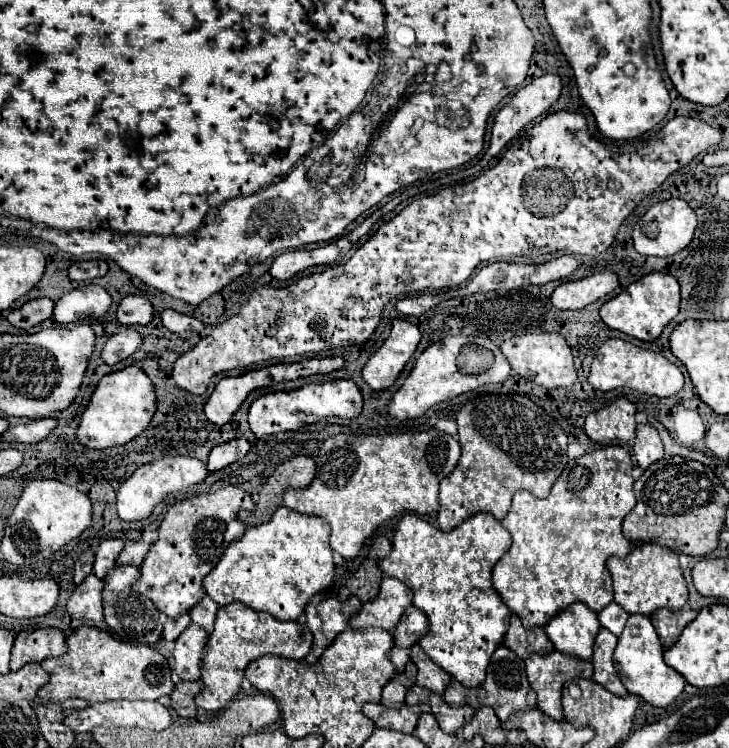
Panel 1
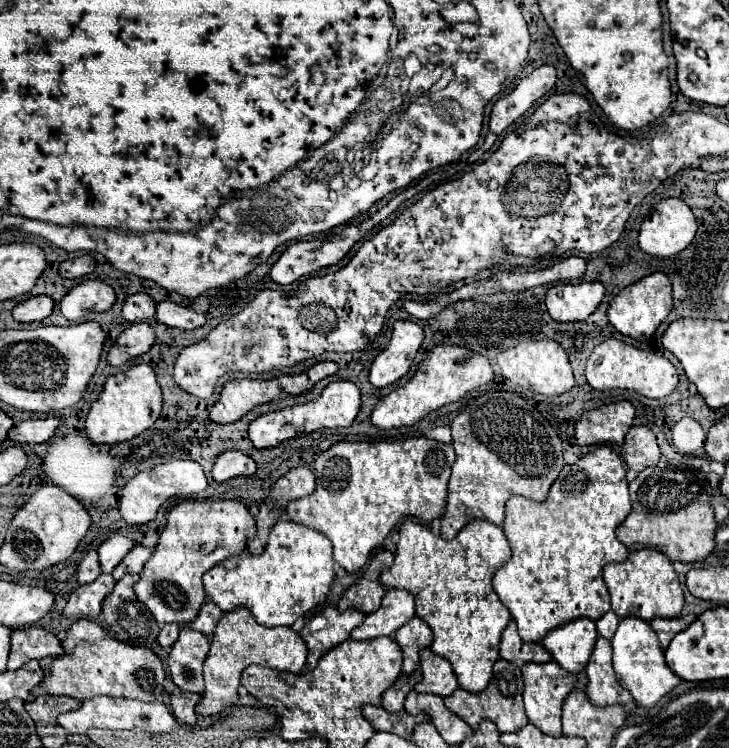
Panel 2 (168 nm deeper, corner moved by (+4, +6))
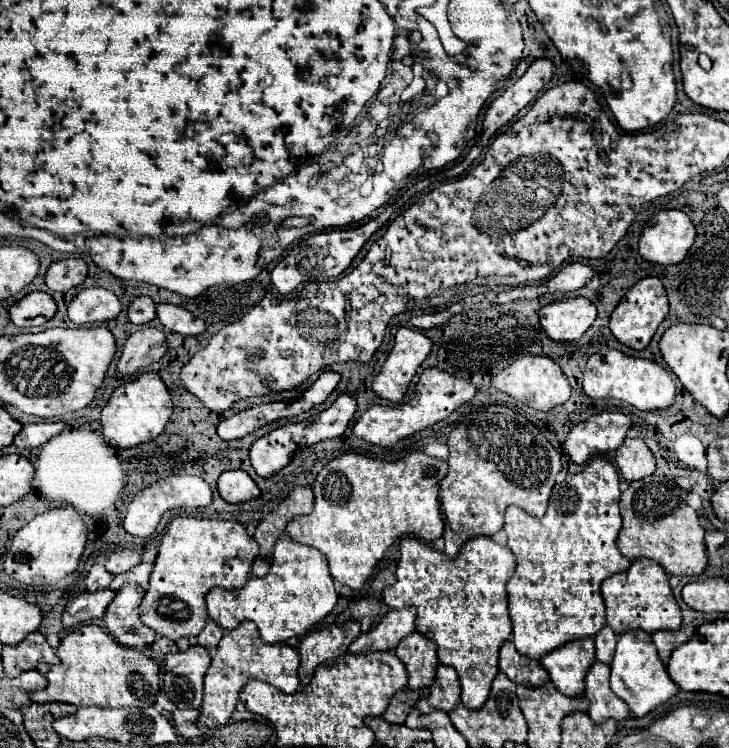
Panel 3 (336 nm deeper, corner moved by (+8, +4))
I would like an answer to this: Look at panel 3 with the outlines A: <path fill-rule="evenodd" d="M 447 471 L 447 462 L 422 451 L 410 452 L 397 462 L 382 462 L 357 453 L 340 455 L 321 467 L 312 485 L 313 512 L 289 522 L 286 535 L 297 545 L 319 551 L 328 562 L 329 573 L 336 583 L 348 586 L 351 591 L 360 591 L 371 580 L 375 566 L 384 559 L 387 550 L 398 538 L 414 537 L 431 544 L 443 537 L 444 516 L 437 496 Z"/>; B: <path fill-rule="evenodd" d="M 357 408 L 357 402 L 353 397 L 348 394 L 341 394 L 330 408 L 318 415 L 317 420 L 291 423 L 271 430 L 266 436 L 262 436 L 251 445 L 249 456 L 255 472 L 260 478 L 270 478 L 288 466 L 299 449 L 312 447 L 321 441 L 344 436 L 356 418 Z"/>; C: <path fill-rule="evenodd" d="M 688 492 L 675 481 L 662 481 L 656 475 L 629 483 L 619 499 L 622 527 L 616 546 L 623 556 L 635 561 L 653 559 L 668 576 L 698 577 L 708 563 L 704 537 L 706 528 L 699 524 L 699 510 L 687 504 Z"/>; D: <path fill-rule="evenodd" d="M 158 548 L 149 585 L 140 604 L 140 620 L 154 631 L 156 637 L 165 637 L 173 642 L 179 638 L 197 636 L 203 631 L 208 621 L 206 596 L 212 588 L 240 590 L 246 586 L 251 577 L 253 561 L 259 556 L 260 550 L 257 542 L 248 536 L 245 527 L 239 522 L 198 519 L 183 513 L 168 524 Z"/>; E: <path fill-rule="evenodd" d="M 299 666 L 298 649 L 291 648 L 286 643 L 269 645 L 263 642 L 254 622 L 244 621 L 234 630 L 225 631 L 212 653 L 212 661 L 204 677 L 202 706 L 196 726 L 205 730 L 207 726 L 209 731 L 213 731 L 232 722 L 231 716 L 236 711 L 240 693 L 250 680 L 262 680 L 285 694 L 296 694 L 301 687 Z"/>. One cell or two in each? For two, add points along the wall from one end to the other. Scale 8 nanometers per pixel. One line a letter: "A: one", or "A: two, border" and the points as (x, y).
A: one
B: one
C: one
D: one
E: one

